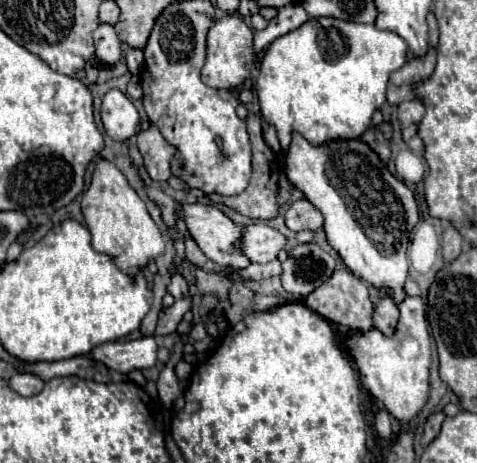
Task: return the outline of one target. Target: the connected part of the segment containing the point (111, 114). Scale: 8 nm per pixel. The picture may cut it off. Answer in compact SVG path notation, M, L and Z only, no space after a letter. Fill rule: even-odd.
M110 89L100 107L100 119L110 139L126 141L136 133L138 111L132 101L118 89Z

